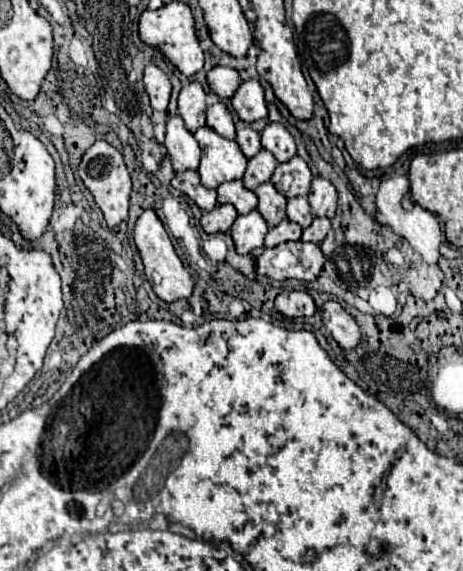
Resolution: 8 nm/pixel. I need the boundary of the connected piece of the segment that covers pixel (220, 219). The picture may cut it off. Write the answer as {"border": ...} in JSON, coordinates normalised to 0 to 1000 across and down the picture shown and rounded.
{"border":[[[471,359],[467,366],[436,377],[432,394],[445,408],[492,408],[514,373],[497,359]]]}

